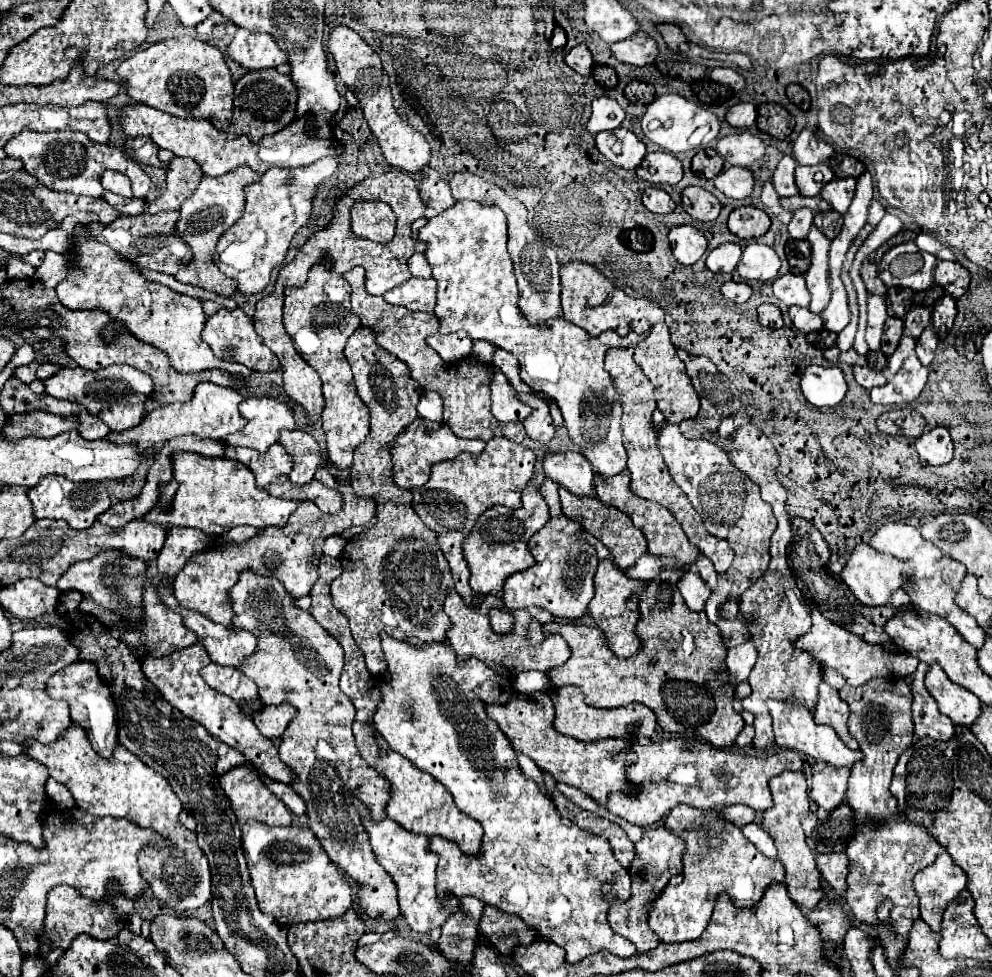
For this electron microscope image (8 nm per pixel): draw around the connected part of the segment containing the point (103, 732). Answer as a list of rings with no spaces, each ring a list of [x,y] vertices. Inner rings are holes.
[[[76,660],[76,664],[70,664],[68,668],[56,672],[48,680],[48,696],[52,696],[54,700],[68,702],[72,724],[82,726],[86,730],[86,736],[88,736],[92,748],[96,750],[96,754],[100,754],[102,758],[110,758],[114,754],[114,748],[118,744],[116,708],[114,708],[112,694],[110,694],[108,686],[100,680],[100,676],[96,672],[96,664]]]

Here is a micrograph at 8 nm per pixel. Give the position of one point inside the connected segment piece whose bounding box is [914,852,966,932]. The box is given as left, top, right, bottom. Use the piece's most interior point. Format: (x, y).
(940, 882)

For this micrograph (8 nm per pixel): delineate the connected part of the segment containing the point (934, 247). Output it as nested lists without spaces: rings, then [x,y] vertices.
[[[918,234],[916,236],[916,246],[920,248],[920,250],[924,250],[924,252],[930,252],[930,254],[938,254],[942,248],[944,248],[944,244],[942,242],[938,242],[932,234]]]

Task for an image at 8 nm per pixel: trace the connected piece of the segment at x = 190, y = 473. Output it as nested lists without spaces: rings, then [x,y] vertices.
[[[174,452],[172,454],[172,474],[178,482],[178,490],[172,498],[168,510],[156,504],[144,520],[162,524],[162,526],[188,526],[198,528],[204,534],[224,534],[234,526],[286,526],[288,516],[296,510],[296,502],[270,496],[266,490],[260,490],[254,484],[254,474],[234,458],[206,458],[192,452]]]

